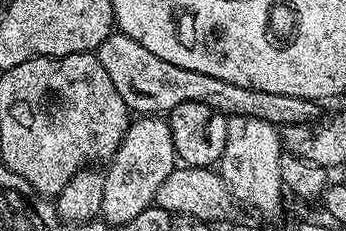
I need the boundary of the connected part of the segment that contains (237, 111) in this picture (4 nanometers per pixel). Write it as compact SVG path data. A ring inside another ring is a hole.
M120 33L109 35L98 45L95 52L99 65L111 77L119 97L129 106L130 112L138 116L160 116L175 105L183 105L183 101L199 101L203 105L211 105L220 115L246 115L259 117L259 121L267 121L280 129L287 125L303 125L318 122L318 100L303 97L287 97L283 93L263 93L263 89L251 89L243 85L231 85L231 81L219 81L219 77L207 77L207 73L195 73L195 69L179 69L179 65L171 65L171 61L163 61L163 57L155 57L139 41Z

